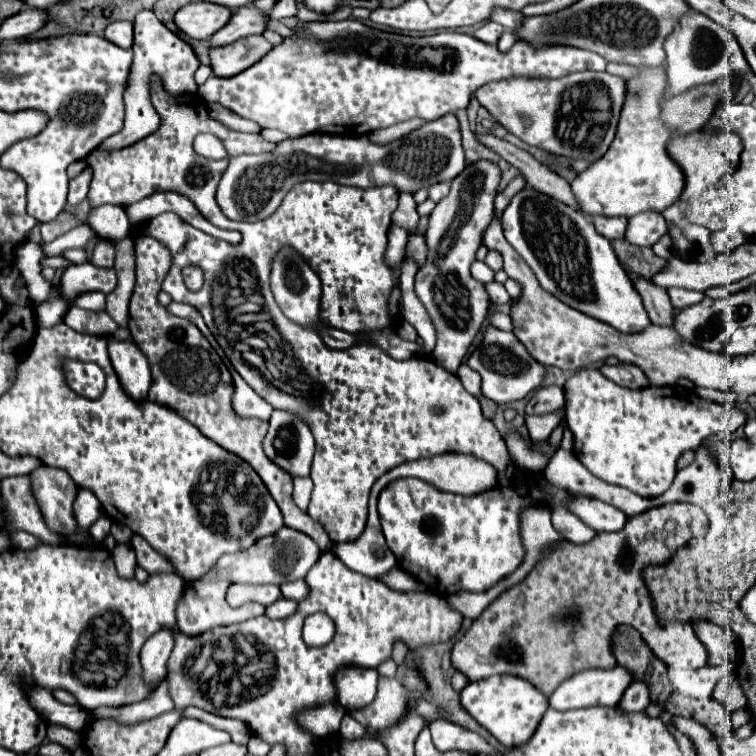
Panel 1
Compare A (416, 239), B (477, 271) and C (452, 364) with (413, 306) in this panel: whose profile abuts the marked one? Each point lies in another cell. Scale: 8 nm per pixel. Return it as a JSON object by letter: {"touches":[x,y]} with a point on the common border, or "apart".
{"A":{"touches":[412,261]},"B":"apart","C":{"touches":[425,310]}}

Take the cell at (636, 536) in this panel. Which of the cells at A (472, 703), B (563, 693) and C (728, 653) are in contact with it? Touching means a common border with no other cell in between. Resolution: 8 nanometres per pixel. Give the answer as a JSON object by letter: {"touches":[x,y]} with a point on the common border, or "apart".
{"A":{"touches":[513,675]},"B":{"touches":[581,671]},"C":{"touches":[696,635]}}

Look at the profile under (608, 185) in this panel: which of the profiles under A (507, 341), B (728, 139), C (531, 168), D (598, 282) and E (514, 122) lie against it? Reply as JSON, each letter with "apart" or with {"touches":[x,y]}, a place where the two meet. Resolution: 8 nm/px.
{"A":"apart","B":{"touches":[676,165]},"C":{"touches":[573,193]},"D":{"touches":[585,213]},"E":{"touches":[617,125]}}

